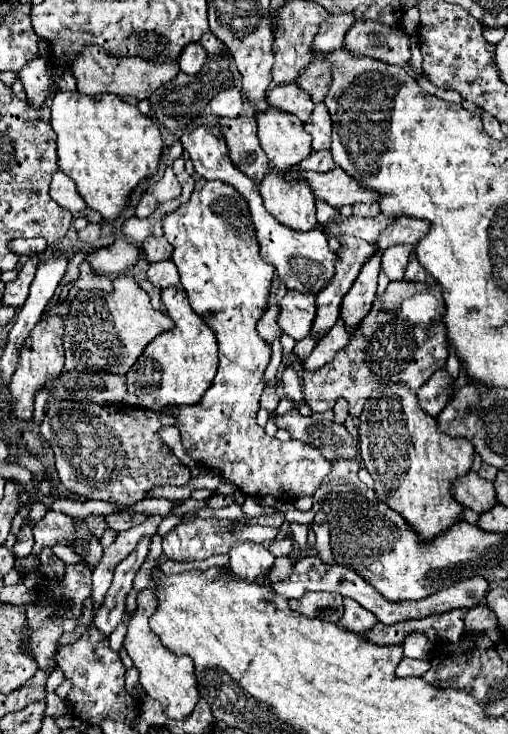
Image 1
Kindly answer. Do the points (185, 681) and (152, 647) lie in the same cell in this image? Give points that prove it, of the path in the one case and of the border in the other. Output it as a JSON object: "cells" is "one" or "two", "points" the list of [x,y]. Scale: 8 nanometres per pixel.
{"cells":"one","points":[[164,667]]}

